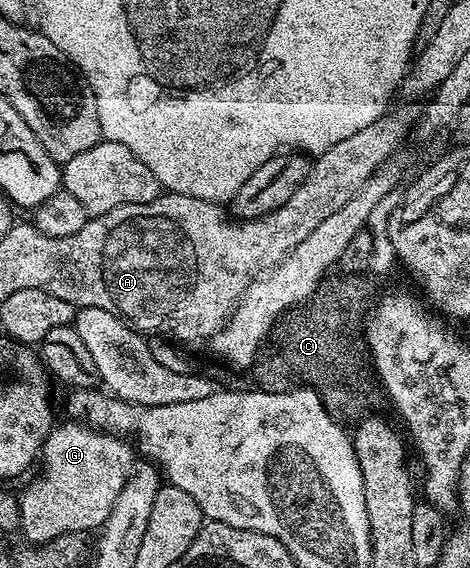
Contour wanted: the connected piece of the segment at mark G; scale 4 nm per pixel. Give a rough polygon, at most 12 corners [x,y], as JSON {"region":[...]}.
{"region":[[53,426],[20,500],[29,544],[100,529],[134,466],[131,442]]}

